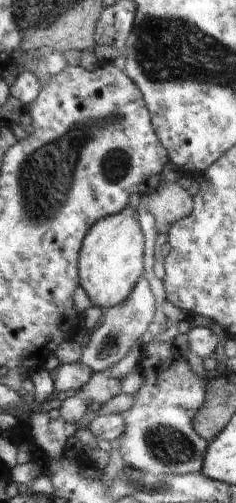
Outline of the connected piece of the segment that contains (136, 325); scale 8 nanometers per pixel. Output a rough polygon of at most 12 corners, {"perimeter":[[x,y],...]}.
{"perimeter":[[143,273],[109,306],[77,364],[110,373],[147,338],[156,302]]}

